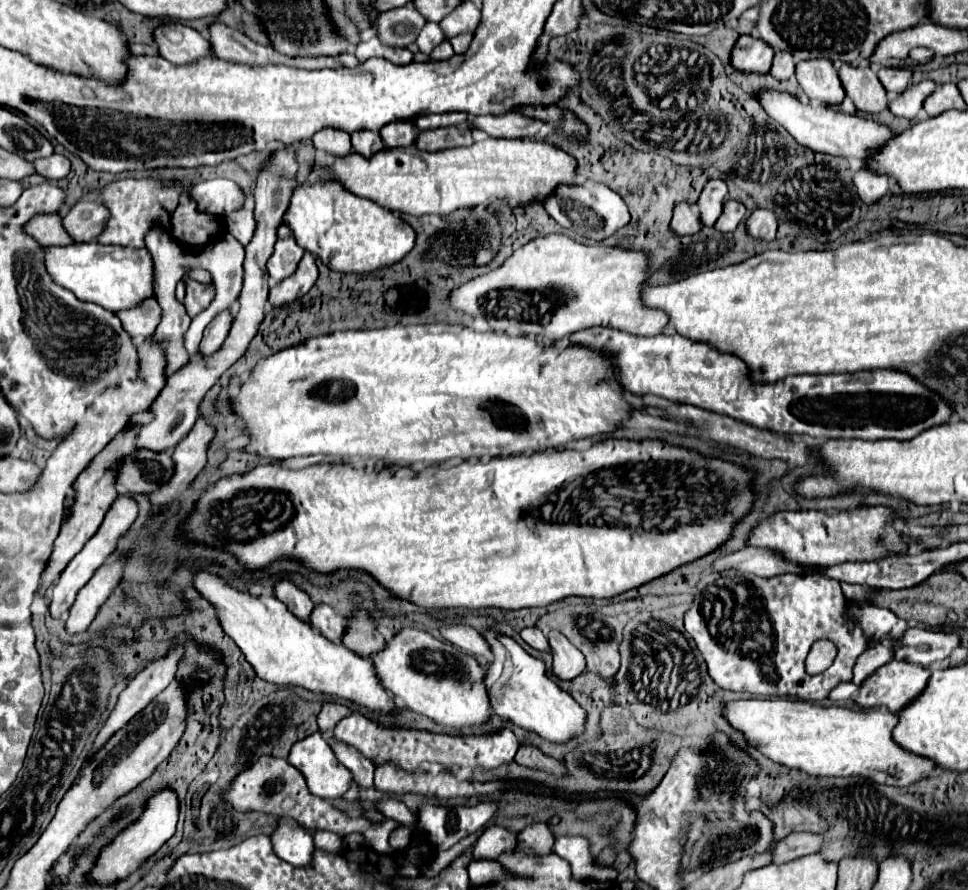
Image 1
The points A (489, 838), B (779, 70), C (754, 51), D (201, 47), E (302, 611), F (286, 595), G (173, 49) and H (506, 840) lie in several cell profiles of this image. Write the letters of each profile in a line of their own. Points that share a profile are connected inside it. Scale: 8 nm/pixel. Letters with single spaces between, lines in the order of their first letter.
A H
B
C
D G
E F

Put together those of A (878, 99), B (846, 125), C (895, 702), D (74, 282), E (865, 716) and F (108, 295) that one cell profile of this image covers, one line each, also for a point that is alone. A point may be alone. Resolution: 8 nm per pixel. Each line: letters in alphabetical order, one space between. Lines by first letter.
A
B
C
D F
E

